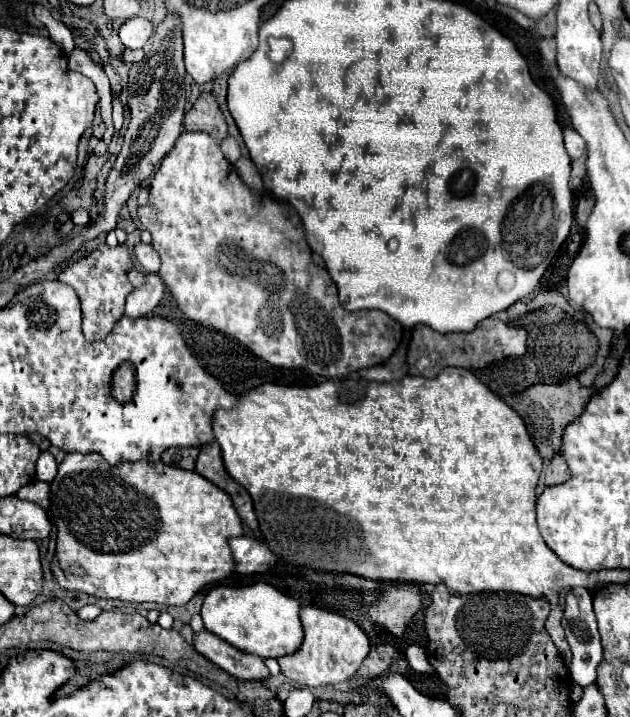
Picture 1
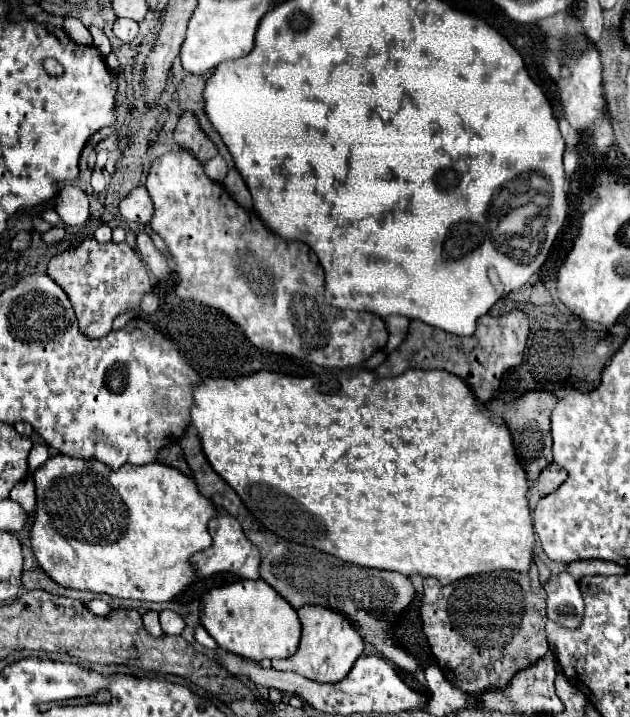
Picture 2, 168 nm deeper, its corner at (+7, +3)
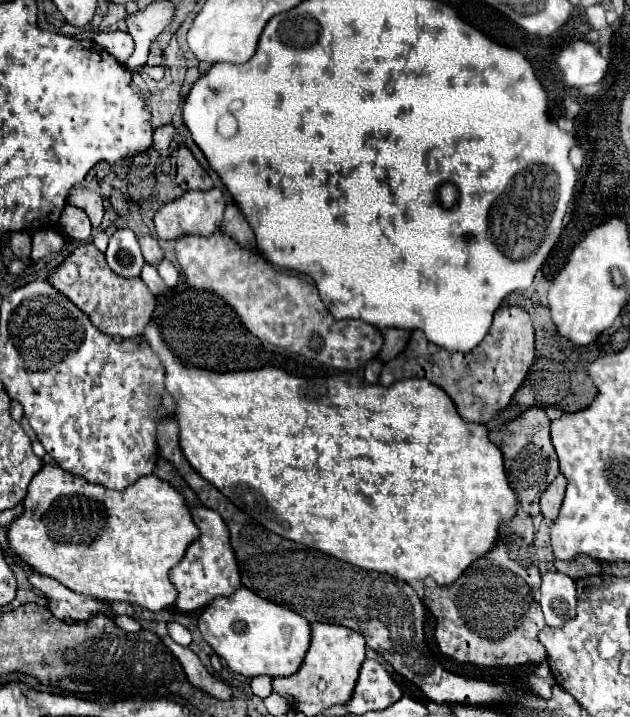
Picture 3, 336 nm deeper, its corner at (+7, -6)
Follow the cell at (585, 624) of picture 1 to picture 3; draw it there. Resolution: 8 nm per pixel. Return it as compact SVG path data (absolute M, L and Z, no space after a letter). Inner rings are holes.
M560 572L542 574L542 612L548 626L562 626L576 614L576 584Z

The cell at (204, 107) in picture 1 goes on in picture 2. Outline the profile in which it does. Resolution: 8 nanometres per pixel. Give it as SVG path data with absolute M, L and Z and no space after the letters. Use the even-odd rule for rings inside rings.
M186 111L180 115L180 121L174 129L174 139L180 147L190 149L202 163L206 163L210 157L214 157L218 153L218 147L202 131L202 127L192 111Z

